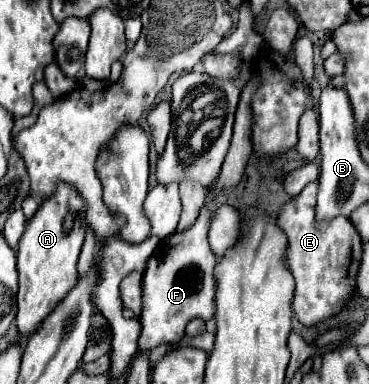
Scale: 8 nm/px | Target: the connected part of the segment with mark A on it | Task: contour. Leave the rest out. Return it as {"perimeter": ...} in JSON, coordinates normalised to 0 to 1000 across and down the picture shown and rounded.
{"perimeter":[[[165,477],[138,518],[160,549],[106,549],[79,576],[51,622],[46,643],[46,706],[51,706],[51,763],[46,763],[46,852],[57,872],[84,872],[106,841],[149,805],[149,794],[182,768],[209,737],[209,669],[236,612],[230,529],[214,503],[182,477]]]}

